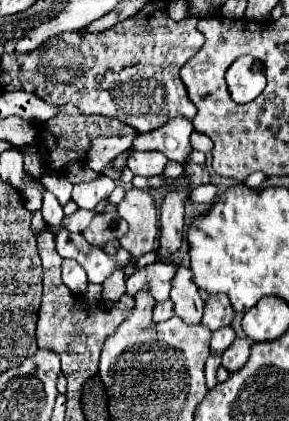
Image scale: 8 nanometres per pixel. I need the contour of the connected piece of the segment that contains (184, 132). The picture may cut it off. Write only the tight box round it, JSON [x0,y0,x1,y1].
[114,116,194,170]

